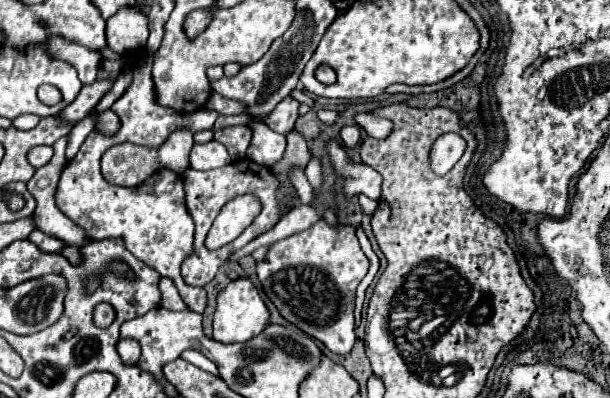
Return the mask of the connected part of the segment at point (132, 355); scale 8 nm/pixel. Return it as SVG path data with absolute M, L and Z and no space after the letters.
M124 338L118 342L118 352L126 364L136 364L140 358L140 344L134 338Z

